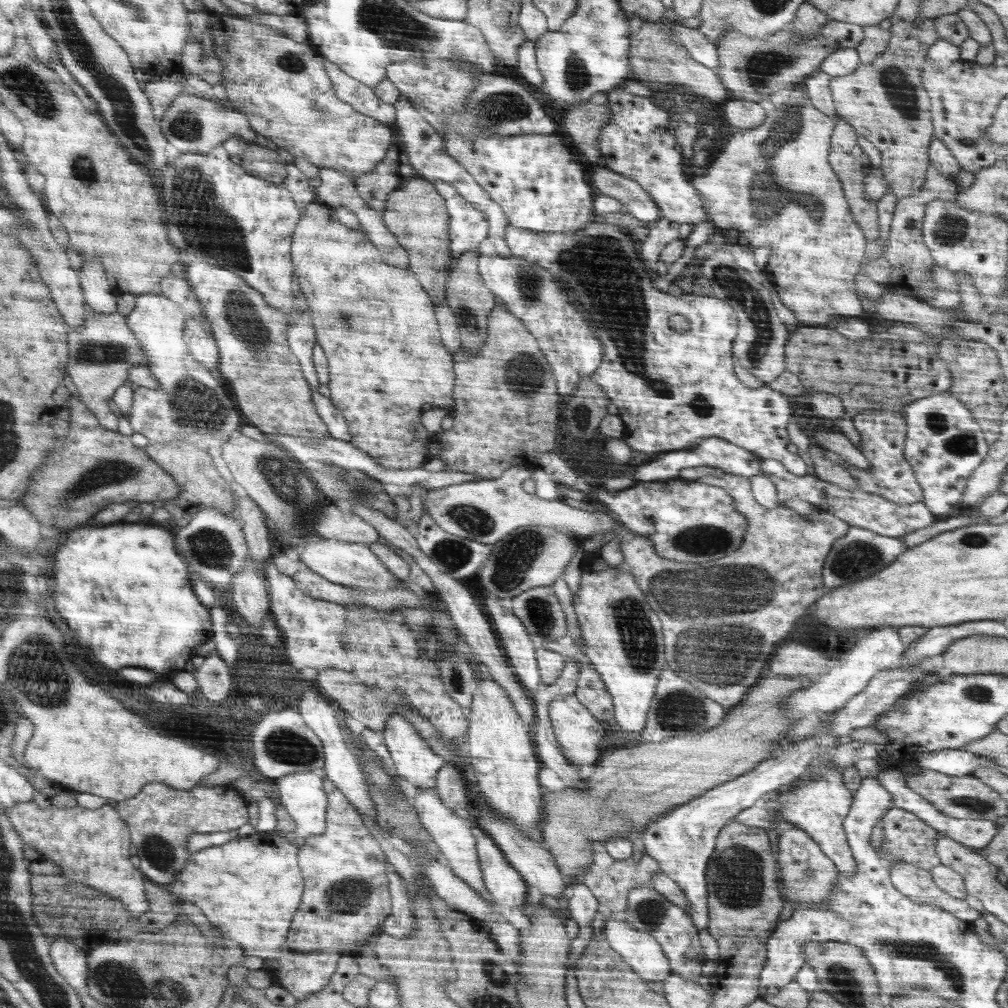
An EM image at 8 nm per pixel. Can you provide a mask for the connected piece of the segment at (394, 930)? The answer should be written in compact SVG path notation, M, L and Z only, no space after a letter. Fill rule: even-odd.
M392 864L388 865L390 894L394 916L389 916L390 924L385 922L384 932L395 938L406 938L415 928L415 918L411 909L411 900L407 892L407 886Z

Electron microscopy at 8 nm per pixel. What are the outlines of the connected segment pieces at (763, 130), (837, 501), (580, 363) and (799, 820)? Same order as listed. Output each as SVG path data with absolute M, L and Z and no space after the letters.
M802 85L792 87L787 93L789 98L785 104L768 106L763 124L755 129L734 133L714 164L706 170L705 177L692 178L693 185L701 193L707 216L714 220L718 228L738 230L738 240L742 246L751 251L768 246L772 252L774 242L774 252L764 273L774 274L776 292L782 296L782 304L794 312L794 317L805 326L829 326L839 318L860 317L862 314L854 276L861 269L864 250L867 249L866 239L862 229L854 222L844 189L829 163L833 131L838 120L842 119L839 116L826 116L826 113L814 108Z
M764 459L762 461L761 474L765 474L768 480L774 484L777 490L777 499L780 502L800 498L816 505L822 511L832 513L834 516L840 517L855 527L862 527L881 533L884 536L900 537L910 534L919 528L930 526L936 516L925 507L923 502L914 502L906 506L894 504L881 496L870 494L865 490L857 488L840 488L835 484L830 484L826 480L814 477L814 475L796 476L786 471L784 466L776 460Z
M512 254L482 255L477 267L494 296L498 296L500 302L525 324L525 328L537 340L538 348L541 348L542 354L546 354L546 362L553 368L557 391L568 402L577 391L578 381L585 376L588 379L596 372L604 356L602 344L592 334L592 328L586 324L584 316L576 316L578 308L572 306L568 290L538 263Z
M829 750L827 754L819 754L813 758L807 766L806 771L811 772L811 778L807 782L787 785L785 790L781 790L780 795L760 805L770 808L773 814L782 817L787 824L804 830L817 842L822 852L829 856L842 877L852 877L856 873L856 862L854 862L854 852L851 851L851 846L846 840L844 823L852 808L853 795L844 786L842 770L833 764L831 754L832 750Z

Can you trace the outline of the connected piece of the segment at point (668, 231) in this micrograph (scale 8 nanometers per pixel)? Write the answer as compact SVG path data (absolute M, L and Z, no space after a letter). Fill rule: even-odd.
M664 218L650 224L649 235L640 247L643 259L647 260L647 266L652 267L653 272L660 265L662 249L669 242L679 239L680 225L680 223Z

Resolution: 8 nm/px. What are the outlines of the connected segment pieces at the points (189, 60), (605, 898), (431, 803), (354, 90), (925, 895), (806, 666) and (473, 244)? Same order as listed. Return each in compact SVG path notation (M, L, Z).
M192 33L189 44L185 48L184 62L184 72L197 74L212 85L223 84L224 63L222 59L215 51L209 57L204 56L202 43L198 43Z
M593 841L591 849L594 864L592 864L588 870L584 870L584 884L591 890L594 898L598 899L603 910L615 915L621 915L627 909L631 890L635 890L637 886L651 885L653 882L652 875L661 872L658 861L654 860L654 858L650 858L651 856L646 854L642 855L642 858L636 863L632 857L628 860L614 860L614 856L610 855L607 846L600 844L600 842Z
M416 787L416 796L412 800L412 808L416 810L421 827L429 834L431 840L439 846L442 859L448 864L452 872L460 880L464 880L468 886L477 890L487 900L487 903L493 906L491 896L485 888L484 870L481 869L479 852L476 850L474 840L472 840L471 822L460 818L454 810L446 808L434 789Z
M329 60L324 61L326 72L333 80L337 95L349 105L353 105L358 112L366 116L374 117L384 124L394 124L396 120L396 108L393 104L382 101L374 88L362 84L362 81L348 76Z
M898 864L889 873L892 874L893 884L900 894L910 897L910 900L938 905L966 922L972 923L982 918L982 913L970 908L966 899L950 896L950 893L938 888L929 871L910 864Z
M790 642L790 644L780 646L778 652L771 656L764 676L814 678L816 675L830 670L833 662L822 652L816 652L804 644Z
M432 182L437 193L445 200L449 214L449 245L452 258L478 250L480 242L489 236L489 221L476 204L468 202L447 182Z

